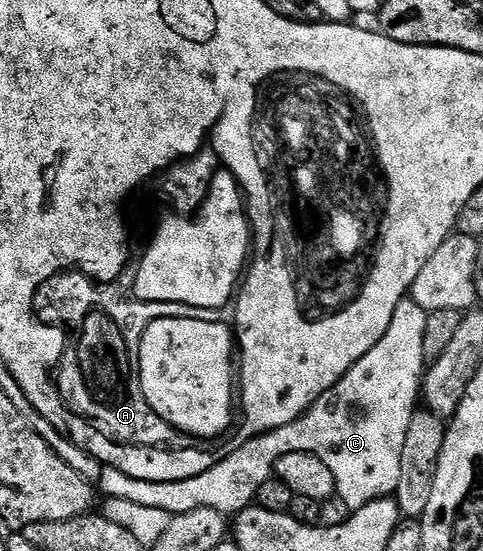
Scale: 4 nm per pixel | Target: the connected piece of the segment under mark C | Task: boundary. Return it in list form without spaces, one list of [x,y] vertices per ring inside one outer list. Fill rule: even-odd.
[[[411,298],[398,302],[398,310],[394,310],[394,318],[390,322],[390,330],[370,350],[370,354],[362,354],[354,366],[326,394],[322,394],[308,411],[294,422],[282,426],[273,432],[255,436],[250,442],[236,447],[222,462],[213,464],[206,474],[198,474],[194,478],[186,478],[178,482],[169,479],[147,478],[135,480],[123,467],[104,468],[100,472],[100,488],[105,497],[122,498],[126,502],[134,502],[138,506],[154,506],[154,510],[166,510],[172,516],[181,516],[190,510],[209,508],[225,514],[235,514],[249,507],[258,494],[258,486],[262,482],[273,479],[276,463],[286,454],[310,454],[322,462],[326,462],[326,470],[334,474],[336,496],[338,500],[355,510],[375,500],[391,497],[398,486],[398,474],[402,468],[402,445],[406,442],[406,430],[410,430],[412,417],[418,411],[418,401],[422,396],[422,381],[426,371],[426,361],[422,354],[422,338],[426,335],[426,318],[428,313],[422,310]]]

